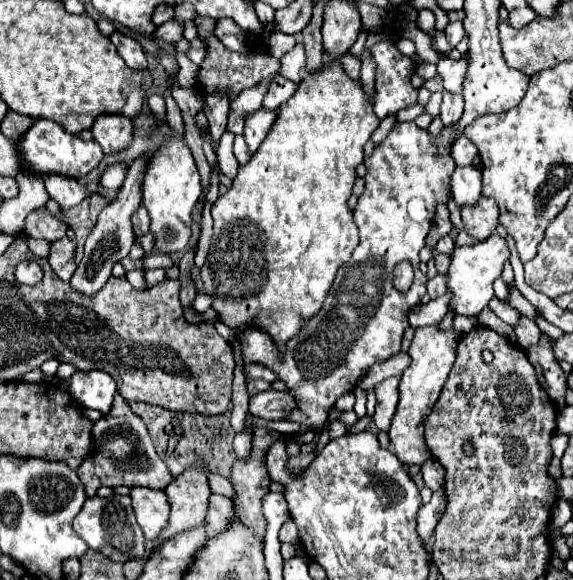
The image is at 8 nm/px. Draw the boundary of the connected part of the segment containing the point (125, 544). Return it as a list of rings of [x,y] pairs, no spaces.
[[[114,493],[110,497],[98,497],[98,495],[88,497],[82,511],[74,519],[74,531],[78,537],[84,539],[84,543],[90,549],[100,551],[102,555],[118,563],[126,563],[134,557],[142,557],[144,553],[144,535],[132,513],[128,495]]]

